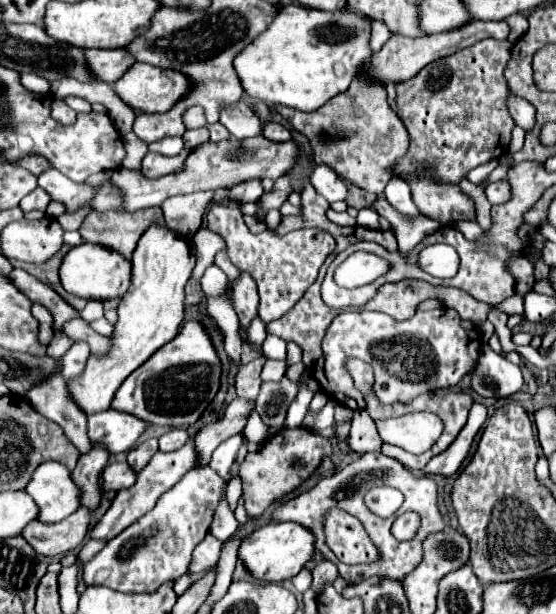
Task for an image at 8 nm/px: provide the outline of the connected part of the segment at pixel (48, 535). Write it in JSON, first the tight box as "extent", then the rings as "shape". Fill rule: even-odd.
{"extent":[21,507,89,557],"shape":[[[79,507],[75,513],[65,517],[63,521],[45,525],[39,521],[31,521],[23,531],[21,537],[39,553],[45,557],[57,557],[61,553],[67,553],[75,549],[89,529],[89,511],[85,507]]]}

